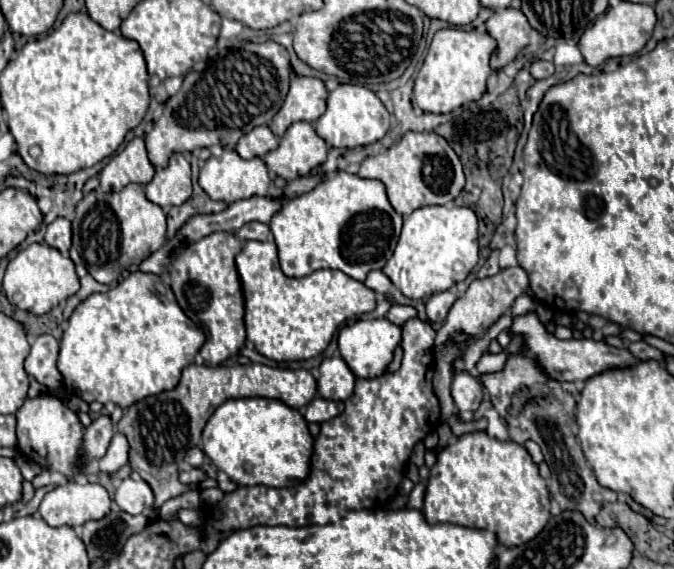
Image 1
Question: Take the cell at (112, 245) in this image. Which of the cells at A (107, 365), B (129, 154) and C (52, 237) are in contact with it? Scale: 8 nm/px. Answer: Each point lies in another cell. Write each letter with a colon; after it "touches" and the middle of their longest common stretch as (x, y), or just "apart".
A: touches (124, 277)
B: touches (121, 188)
C: touches (71, 233)

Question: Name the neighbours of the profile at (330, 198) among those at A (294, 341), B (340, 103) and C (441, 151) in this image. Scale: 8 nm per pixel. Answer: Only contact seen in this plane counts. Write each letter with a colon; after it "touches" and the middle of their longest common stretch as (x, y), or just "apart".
A: touches (312, 271)
B: apart
C: touches (386, 192)

